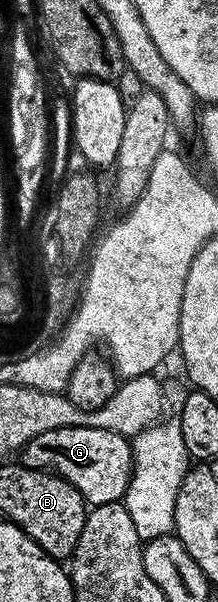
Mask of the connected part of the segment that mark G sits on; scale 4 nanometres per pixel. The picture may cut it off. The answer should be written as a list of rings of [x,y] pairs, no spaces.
[[[86,426],[46,430],[46,434],[38,434],[38,438],[20,449],[18,460],[27,468],[54,470],[56,475],[76,487],[88,506],[123,501],[132,477],[132,446],[129,437]]]

